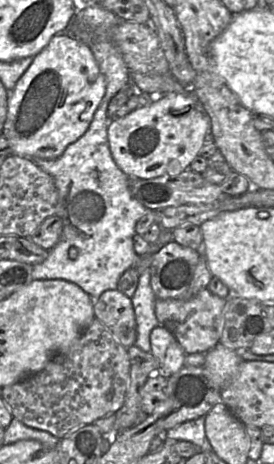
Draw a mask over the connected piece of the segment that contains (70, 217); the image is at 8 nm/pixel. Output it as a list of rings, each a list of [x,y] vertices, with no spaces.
[[[102,101],[85,134],[70,144],[60,157],[56,159],[32,159],[54,180],[58,191],[57,215],[62,219],[63,230],[58,243],[49,251],[48,257],[42,263],[33,266],[31,275],[33,280],[62,279],[72,282],[95,301],[103,292],[117,289],[121,275],[127,269],[135,267],[139,273],[138,286],[130,298],[137,323],[137,338],[134,345],[145,352],[150,352],[150,334],[159,325],[155,315],[157,298],[151,288],[150,270],[147,269],[141,274],[140,269],[136,266],[139,256],[134,251],[133,246],[133,238],[136,234],[135,226],[138,220],[150,210],[131,195],[128,185],[129,176],[118,167],[112,157],[108,140],[108,127],[113,119],[108,116],[107,103]]]

